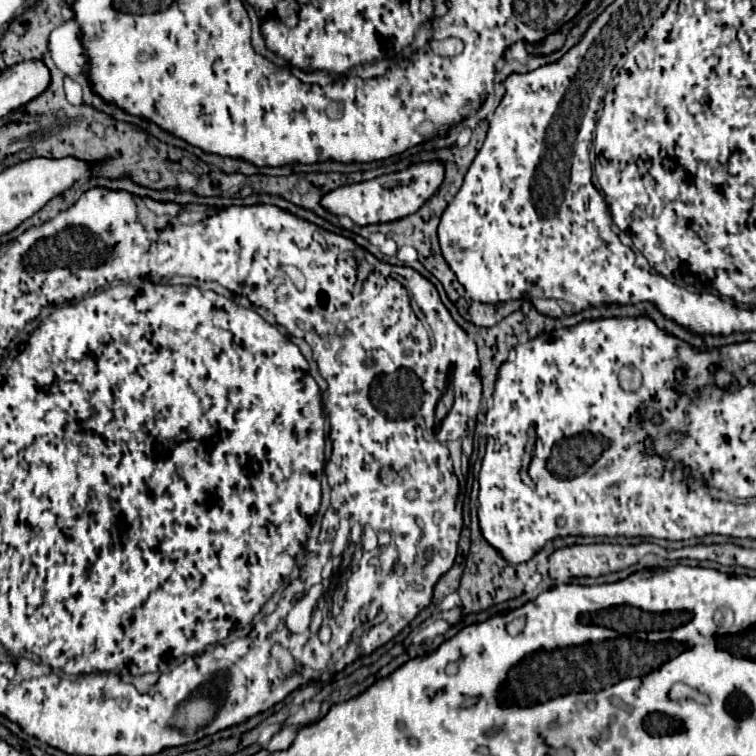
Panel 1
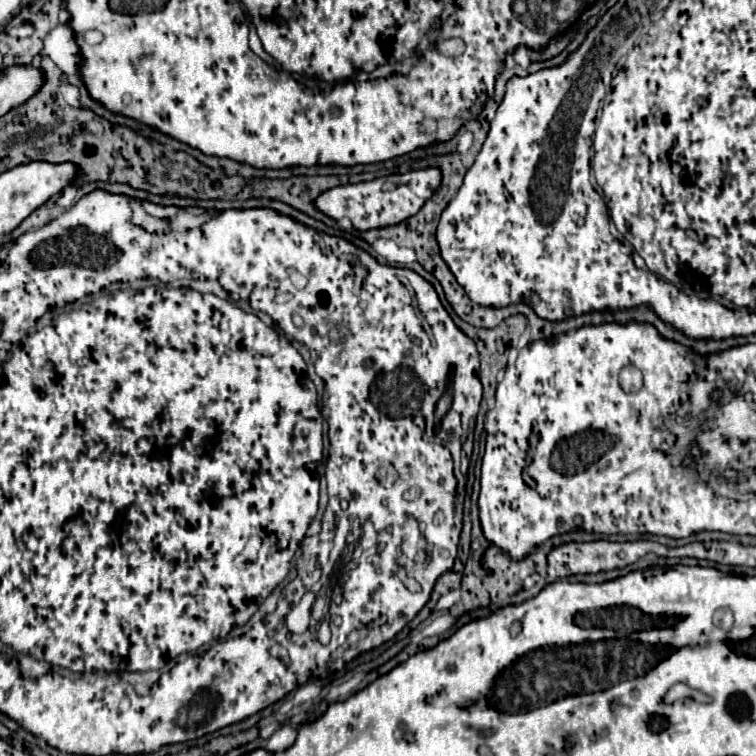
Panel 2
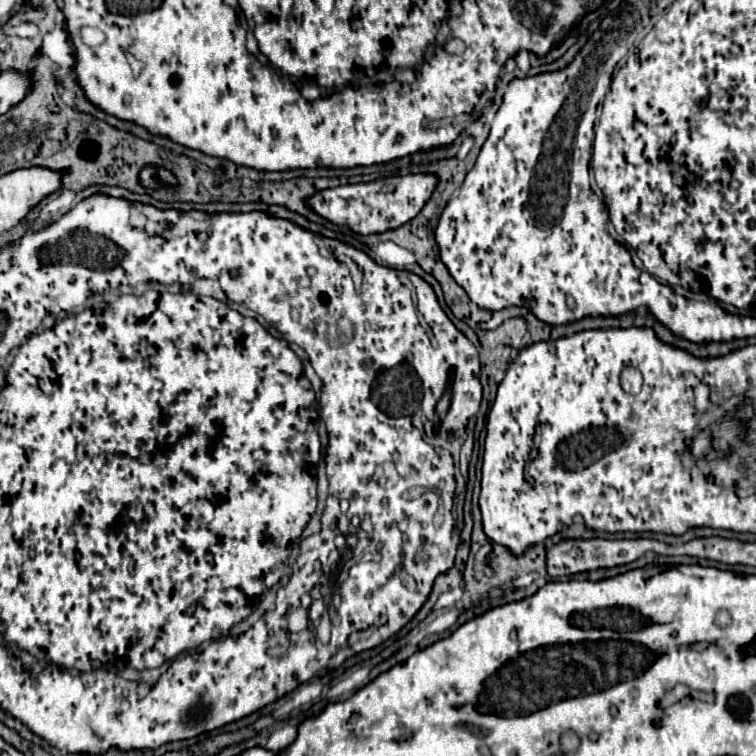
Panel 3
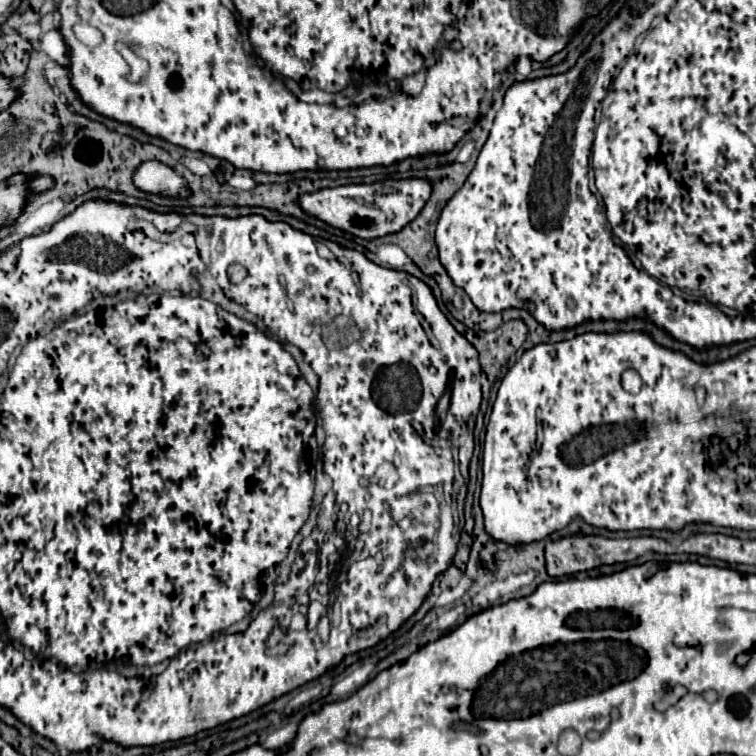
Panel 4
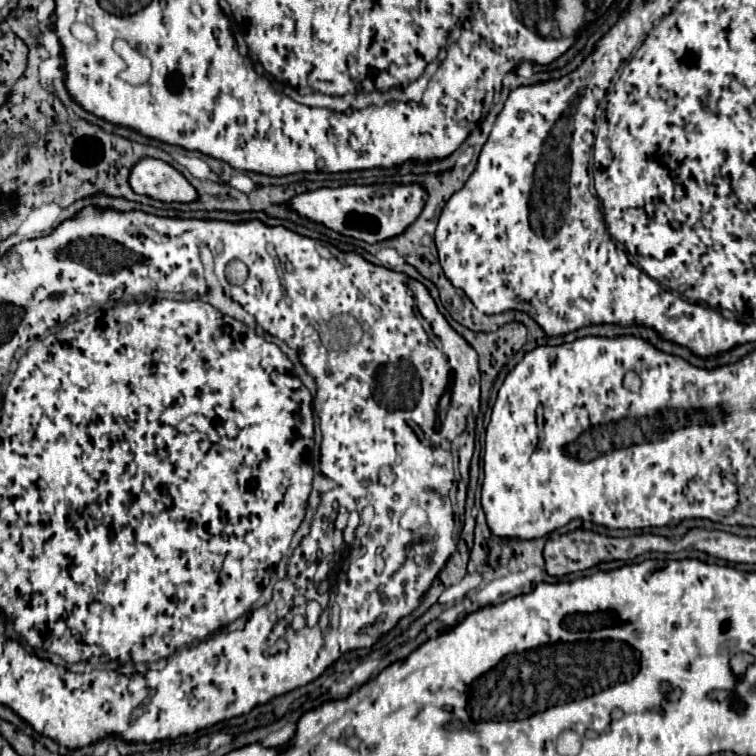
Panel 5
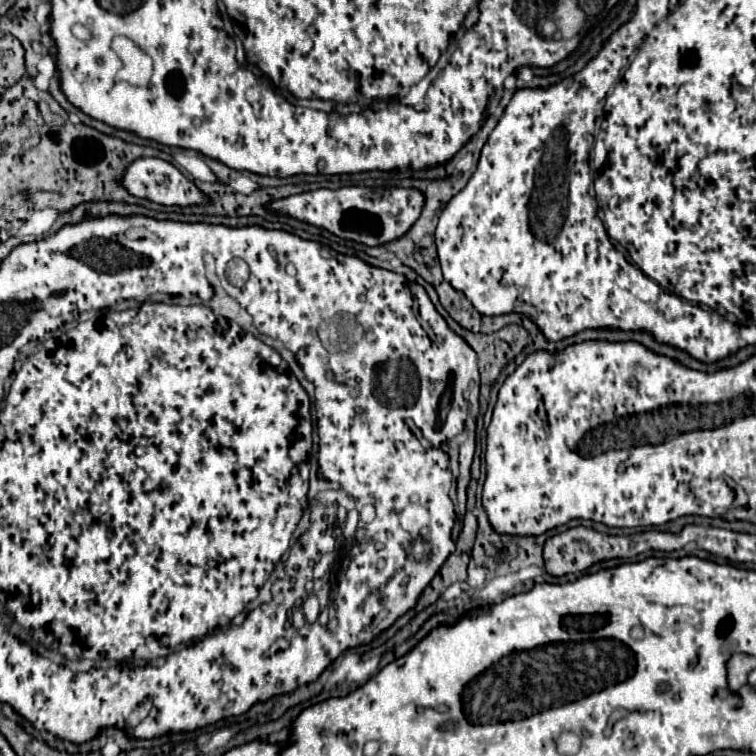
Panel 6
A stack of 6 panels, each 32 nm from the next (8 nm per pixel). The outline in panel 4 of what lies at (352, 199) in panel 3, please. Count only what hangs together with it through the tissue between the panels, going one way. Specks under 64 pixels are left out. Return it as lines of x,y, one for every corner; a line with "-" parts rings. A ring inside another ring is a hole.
386,180
376,184
322,188
318,192
300,196
298,206
306,214
326,222
332,228
338,228
342,232
348,232
364,240
374,240
388,234
396,234
406,224
410,224
424,208
428,196
430,196
430,184
426,180

